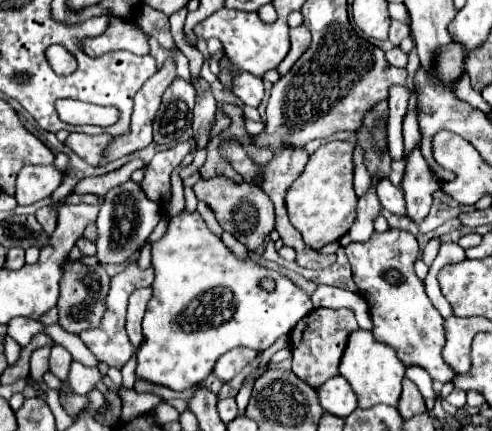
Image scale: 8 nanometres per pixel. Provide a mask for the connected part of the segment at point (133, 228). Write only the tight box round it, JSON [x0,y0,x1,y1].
[96,182,160,264]

